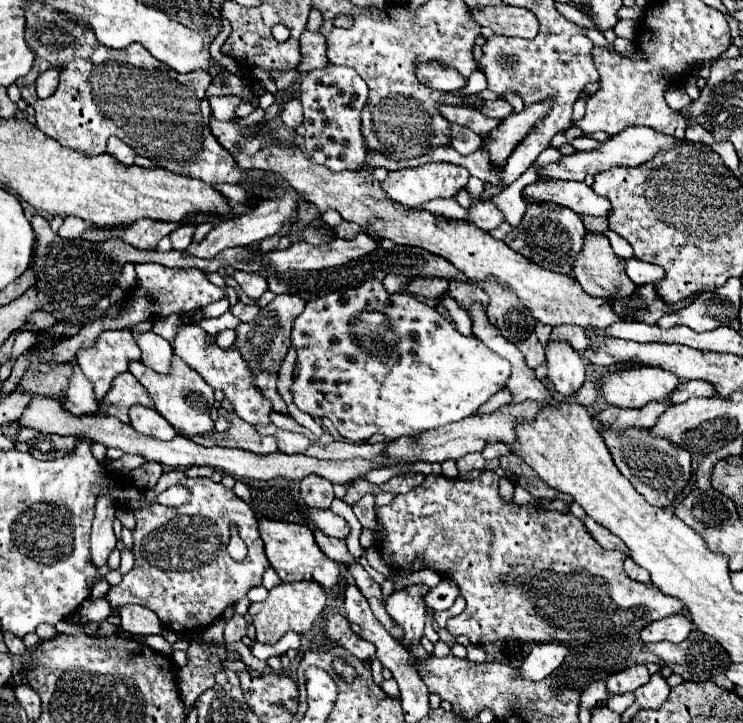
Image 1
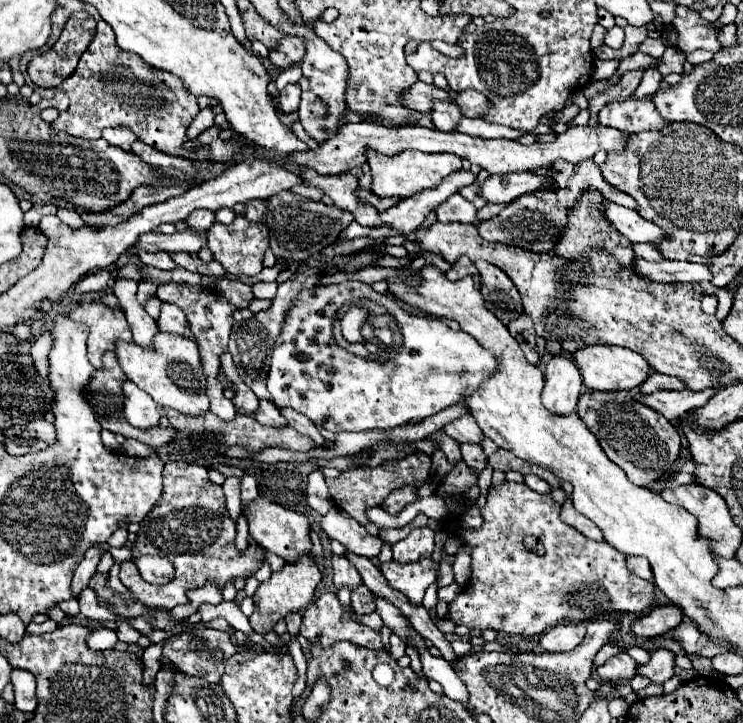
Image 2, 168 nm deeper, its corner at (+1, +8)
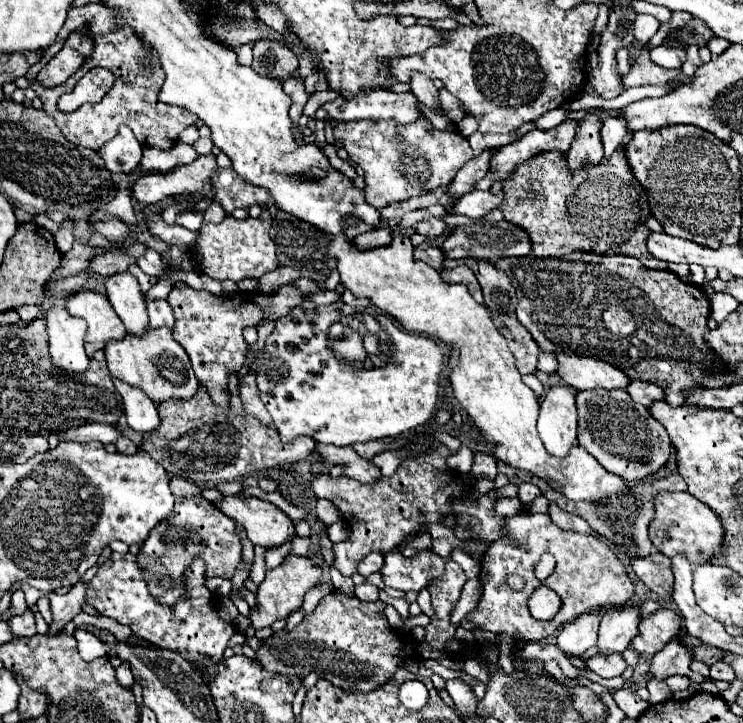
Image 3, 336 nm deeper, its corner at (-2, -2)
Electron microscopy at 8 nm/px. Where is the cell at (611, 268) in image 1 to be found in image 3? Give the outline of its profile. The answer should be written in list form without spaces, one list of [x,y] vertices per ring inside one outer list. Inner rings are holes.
[[[620,145],[610,157],[604,157],[596,167],[580,167],[580,171],[568,171],[566,163],[568,159],[564,151],[546,151],[518,165],[512,177],[502,183],[504,203],[500,207],[504,219],[528,231],[528,237],[532,237],[532,255],[562,257],[572,251],[592,251],[600,255],[630,255],[650,269],[666,269],[668,263],[648,253],[646,239],[650,229],[646,227],[646,219],[652,217],[648,195],[644,195],[644,189],[640,183],[636,183],[636,177],[624,159],[624,145]]]

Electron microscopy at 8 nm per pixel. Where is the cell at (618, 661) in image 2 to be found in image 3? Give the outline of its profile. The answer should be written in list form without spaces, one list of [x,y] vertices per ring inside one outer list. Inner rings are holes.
[[[612,653],[612,655],[592,655],[590,659],[586,659],[586,667],[590,671],[594,671],[596,675],[600,677],[616,677],[616,675],[622,675],[624,669],[626,669],[626,661],[622,659],[620,653]]]

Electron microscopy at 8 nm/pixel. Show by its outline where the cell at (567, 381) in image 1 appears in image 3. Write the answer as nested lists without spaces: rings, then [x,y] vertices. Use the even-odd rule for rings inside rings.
[[[552,387],[540,403],[538,433],[554,457],[564,457],[576,443],[576,401],[574,389]]]

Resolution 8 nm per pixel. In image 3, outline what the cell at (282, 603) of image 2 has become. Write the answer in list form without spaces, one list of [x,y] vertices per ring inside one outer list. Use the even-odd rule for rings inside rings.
[[[288,555],[278,567],[268,569],[264,581],[258,585],[256,591],[256,607],[250,611],[250,621],[256,629],[270,627],[276,619],[288,617],[292,611],[296,611],[302,605],[302,599],[308,589],[312,589],[322,579],[320,565],[310,557],[296,557]]]

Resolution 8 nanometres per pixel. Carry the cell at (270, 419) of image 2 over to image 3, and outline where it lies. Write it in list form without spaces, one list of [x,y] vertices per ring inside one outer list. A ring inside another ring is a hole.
[[[250,371],[240,379],[240,399],[242,399],[244,407],[246,407],[246,411],[250,411],[252,415],[260,417],[262,423],[266,423],[268,427],[272,427],[272,419],[266,413],[266,409],[262,407],[262,401],[258,397],[258,387],[256,387],[254,373],[250,373]]]

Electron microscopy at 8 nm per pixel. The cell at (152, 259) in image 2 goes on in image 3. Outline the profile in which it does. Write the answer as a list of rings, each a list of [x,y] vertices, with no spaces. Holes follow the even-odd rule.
[[[146,249],[144,257],[138,259],[138,267],[140,267],[146,275],[158,277],[158,275],[162,273],[162,261],[160,261],[160,255],[158,255],[154,249]]]

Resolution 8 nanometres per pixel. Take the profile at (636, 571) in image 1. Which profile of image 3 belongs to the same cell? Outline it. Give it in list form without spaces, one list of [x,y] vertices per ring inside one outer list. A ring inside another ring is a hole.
[[[652,553],[644,559],[634,559],[632,567],[634,567],[634,573],[638,575],[638,579],[650,591],[654,591],[664,601],[672,601],[674,577],[670,571],[670,559],[666,555]]]

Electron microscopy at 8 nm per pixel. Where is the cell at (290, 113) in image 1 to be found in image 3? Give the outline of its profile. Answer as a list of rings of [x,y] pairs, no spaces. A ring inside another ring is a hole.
[[[290,77],[284,81],[284,91],[286,95],[290,95],[292,99],[292,105],[290,105],[290,119],[296,123],[302,115],[302,107],[306,105],[308,101],[308,93],[306,93],[306,87],[304,87],[304,81],[300,77]]]

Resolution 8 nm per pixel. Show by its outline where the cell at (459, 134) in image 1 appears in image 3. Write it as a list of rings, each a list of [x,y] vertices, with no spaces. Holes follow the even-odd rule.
[[[412,75],[410,79],[410,87],[412,87],[412,93],[422,101],[426,103],[430,109],[438,111],[438,89],[434,87],[432,79],[428,79],[426,75]]]

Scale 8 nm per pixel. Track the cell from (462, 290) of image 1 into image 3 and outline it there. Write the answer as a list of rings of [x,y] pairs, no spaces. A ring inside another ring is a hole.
[[[458,265],[458,267],[454,267],[454,269],[444,269],[444,271],[442,271],[442,279],[444,279],[446,283],[464,283],[464,285],[468,287],[468,291],[472,293],[472,297],[474,297],[480,305],[484,305],[478,279],[476,279],[476,275],[474,275],[466,265]]]

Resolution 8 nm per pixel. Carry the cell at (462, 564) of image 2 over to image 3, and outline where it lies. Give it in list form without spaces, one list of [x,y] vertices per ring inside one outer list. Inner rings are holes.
[[[517,497],[504,498],[495,503],[494,510],[500,515],[509,517],[519,513],[520,510],[522,510],[522,503]]]

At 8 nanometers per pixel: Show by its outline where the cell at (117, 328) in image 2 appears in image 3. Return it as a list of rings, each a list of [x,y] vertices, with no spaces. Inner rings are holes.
[[[80,289],[76,295],[66,299],[66,309],[74,317],[82,317],[88,323],[86,331],[86,353],[92,357],[94,351],[104,349],[110,339],[124,339],[126,329],[120,323],[118,315],[112,311],[108,297],[92,289]]]

